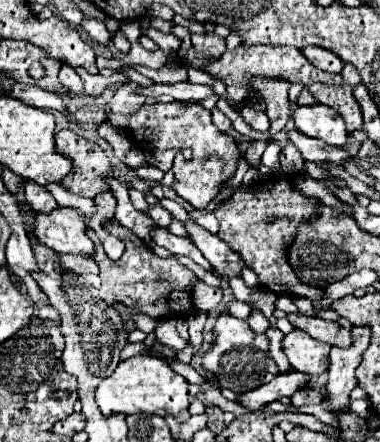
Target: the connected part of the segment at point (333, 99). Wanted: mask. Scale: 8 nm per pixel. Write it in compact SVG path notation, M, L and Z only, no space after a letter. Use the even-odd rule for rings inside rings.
M344 66L342 70L344 76L344 84L342 86L324 86L324 84L312 84L308 90L310 94L316 98L318 104L330 106L334 108L346 122L346 130L348 134L352 134L354 130L362 128L362 114L360 114L360 106L354 100L354 86L360 84L360 76L354 70L354 66Z

